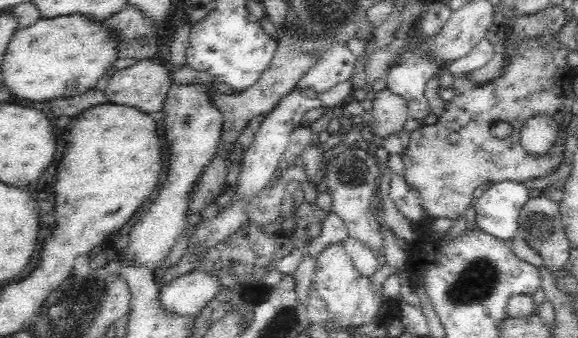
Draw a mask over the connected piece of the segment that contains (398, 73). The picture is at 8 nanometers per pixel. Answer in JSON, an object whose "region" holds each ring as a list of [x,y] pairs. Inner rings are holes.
{"region":[[[414,45],[403,46],[407,52],[397,59],[396,66],[385,76],[386,88],[401,96],[408,103],[408,115],[423,119],[432,113],[425,99],[427,81],[442,71],[436,63],[428,61],[424,55],[415,53]]]}

